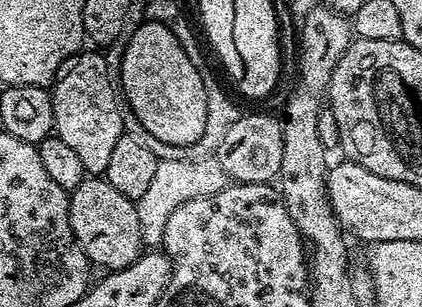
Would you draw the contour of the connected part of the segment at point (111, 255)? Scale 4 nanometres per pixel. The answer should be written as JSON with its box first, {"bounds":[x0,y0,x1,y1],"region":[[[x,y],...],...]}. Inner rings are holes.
{"bounds":[69,177,144,272],"region":[[[84,177],[83,183],[70,191],[69,197],[69,224],[88,262],[96,267],[104,266],[104,271],[114,272],[129,268],[129,264],[133,264],[144,253],[141,220],[137,216],[135,202],[129,196],[121,196],[121,192],[117,192],[117,188],[113,188],[106,177]]]}

